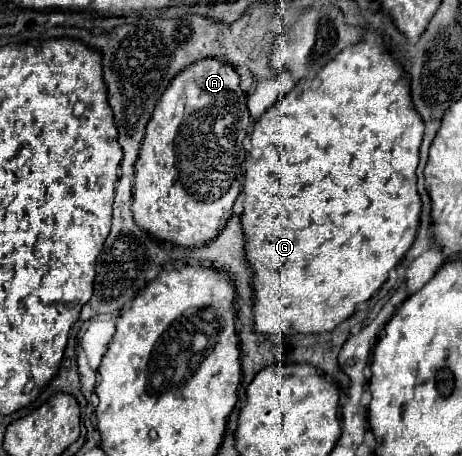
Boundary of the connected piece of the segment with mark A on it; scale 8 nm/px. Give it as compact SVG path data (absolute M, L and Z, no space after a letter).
M202 58L184 68L158 98L154 114L146 126L140 156L134 164L134 204L132 214L136 224L160 240L170 240L178 246L192 248L216 238L226 226L232 204L242 190L244 178L244 138L250 124L246 94L240 88L236 70L218 58Z

